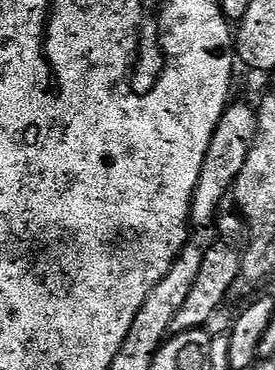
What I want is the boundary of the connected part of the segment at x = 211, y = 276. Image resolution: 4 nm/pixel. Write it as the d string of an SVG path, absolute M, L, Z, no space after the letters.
M237 212L224 213L216 221L218 238L210 246L208 244L205 246L204 263L200 263L200 275L196 275L196 283L192 286L188 299L181 305L180 311L176 311L176 319L172 319L170 324L171 334L209 326L208 323L213 319L214 312L225 303L226 296L230 293L230 288L236 283L239 284L242 276L244 226Z

